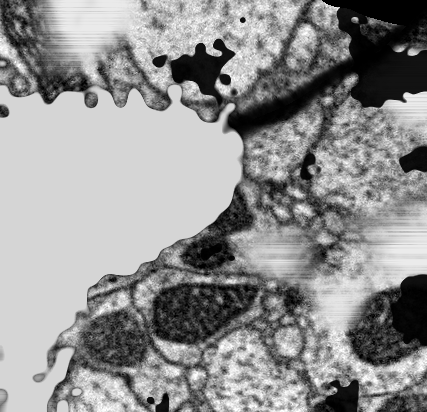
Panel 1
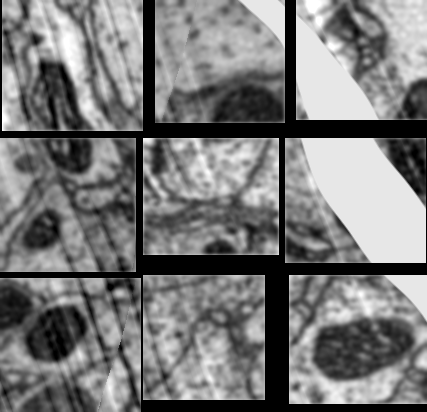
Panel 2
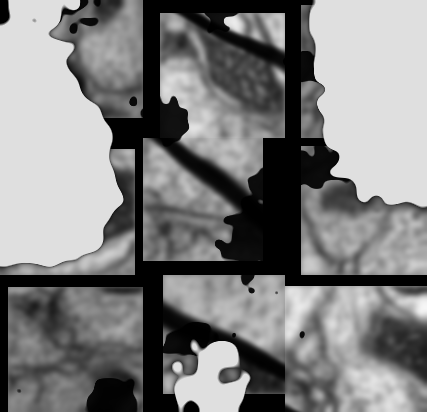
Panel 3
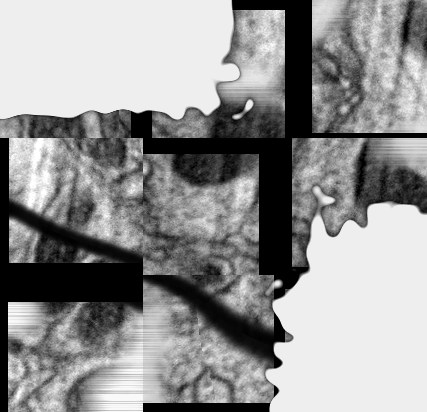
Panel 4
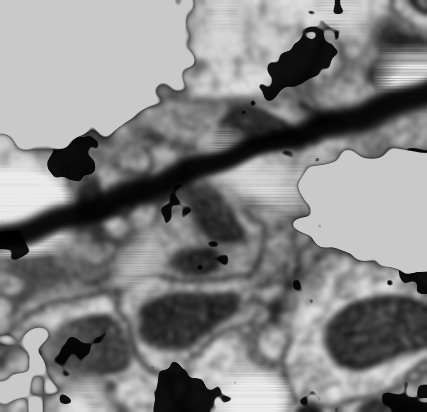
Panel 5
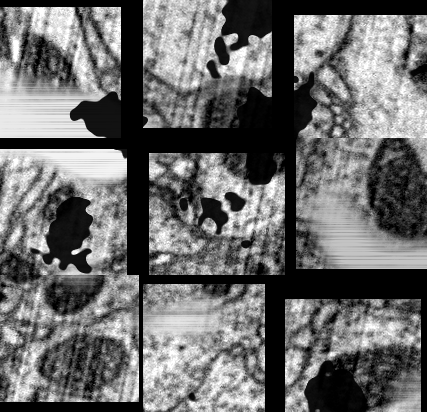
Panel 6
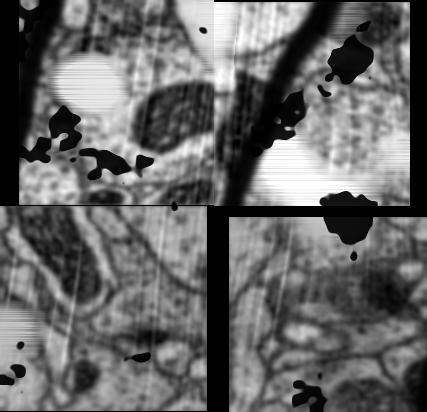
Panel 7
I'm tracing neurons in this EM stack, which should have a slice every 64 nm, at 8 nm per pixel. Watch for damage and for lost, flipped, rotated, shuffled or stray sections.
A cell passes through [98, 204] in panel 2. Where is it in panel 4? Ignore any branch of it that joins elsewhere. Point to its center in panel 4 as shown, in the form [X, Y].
[142, 185]

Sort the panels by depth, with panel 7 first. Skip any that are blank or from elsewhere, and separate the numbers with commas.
7, 1, 5, 3, 4, 6, 2

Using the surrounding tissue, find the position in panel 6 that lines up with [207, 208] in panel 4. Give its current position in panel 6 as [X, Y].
[252, 206]

